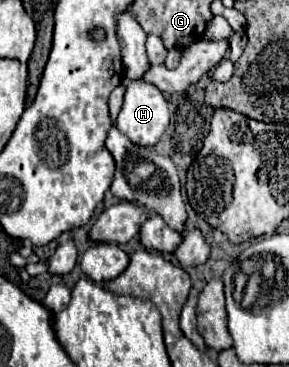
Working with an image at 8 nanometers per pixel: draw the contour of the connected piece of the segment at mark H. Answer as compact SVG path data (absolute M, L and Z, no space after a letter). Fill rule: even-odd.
M123 80L127 92L125 92L125 100L121 106L121 112L117 116L117 128L133 142L139 146L155 146L159 142L159 138L163 136L163 132L169 126L169 108L167 108L167 100L163 98L161 90L155 88L153 84L145 82L145 80Z

